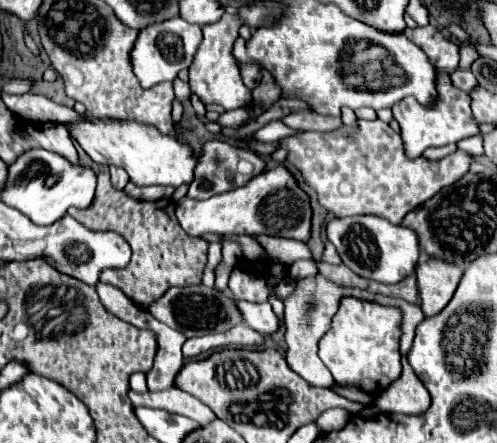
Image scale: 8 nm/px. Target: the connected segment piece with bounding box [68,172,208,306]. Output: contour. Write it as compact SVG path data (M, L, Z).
M100 172L96 178L98 182L92 204L88 208L70 208L68 214L92 232L116 232L124 236L132 248L128 266L120 270L104 270L100 274L100 282L120 288L140 306L150 306L172 286L200 284L202 270L208 260L208 242L202 238L192 238L180 228L174 216L174 202L166 198L156 202L140 202L126 196L122 190L114 190L108 172Z

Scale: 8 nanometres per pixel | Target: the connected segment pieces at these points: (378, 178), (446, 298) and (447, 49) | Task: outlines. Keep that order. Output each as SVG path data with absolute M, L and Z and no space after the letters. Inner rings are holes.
M358 118L356 128L354 126L340 126L334 132L302 132L294 138L284 138L282 148L290 150L288 162L298 166L302 176L308 180L308 184L318 192L318 200L324 208L328 208L336 216L382 216L390 220L392 224L400 224L402 218L424 204L428 198L432 198L440 188L456 184L472 164L472 156L456 150L454 154L448 154L442 160L426 160L420 156L418 160L406 160L402 150L402 138L398 132L394 132L388 124L382 120L362 120Z
M426 260L416 268L416 284L420 292L420 308L424 316L438 314L452 298L462 270L456 264L442 264L442 260Z
M424 26L424 28L414 28L414 30L408 28L404 36L428 54L436 70L452 74L458 68L458 62L460 62L458 44L444 38L434 26Z

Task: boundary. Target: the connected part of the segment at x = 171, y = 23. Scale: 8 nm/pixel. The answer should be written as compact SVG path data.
M180 16L174 20L166 20L162 24L152 24L150 28L140 30L138 40L134 44L134 52L130 56L132 56L134 74L138 76L142 88L156 86L164 80L174 80L182 68L188 68L192 64L192 58L194 58L194 52L196 52L200 40L202 40L200 26L188 24Z

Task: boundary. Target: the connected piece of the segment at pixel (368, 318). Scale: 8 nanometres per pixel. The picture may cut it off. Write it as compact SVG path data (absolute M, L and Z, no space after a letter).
M342 300L340 310L332 320L332 328L320 340L318 356L338 384L356 384L366 392L380 392L400 376L400 312L396 308L378 306L372 302L364 302L358 310L358 306L352 306L358 302L364 300Z

